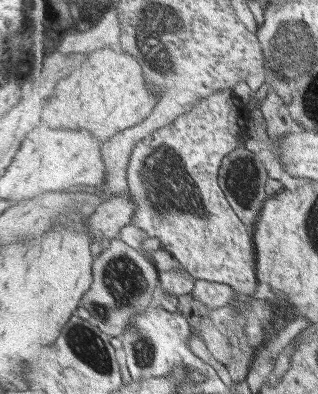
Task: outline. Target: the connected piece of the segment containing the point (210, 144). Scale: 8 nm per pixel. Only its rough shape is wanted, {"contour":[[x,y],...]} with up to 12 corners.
{"contour":[[235,90],[145,136],[133,225],[197,280],[253,293],[256,241],[220,183]]}

